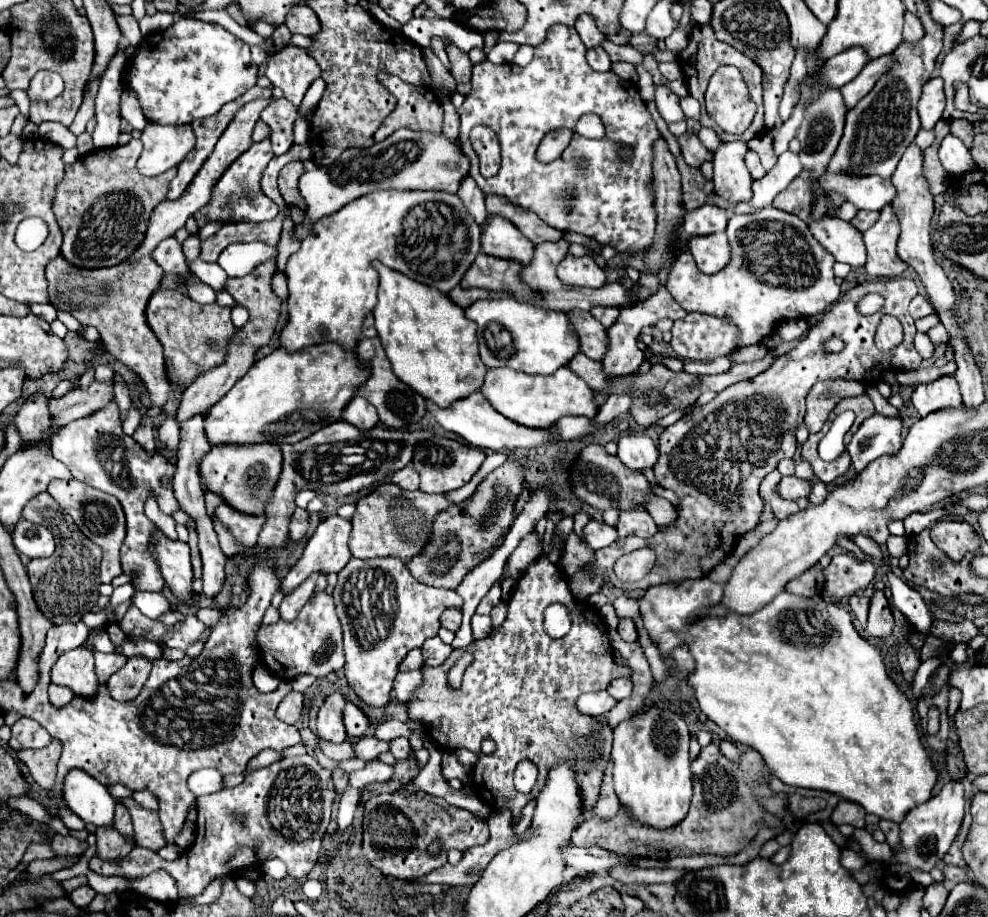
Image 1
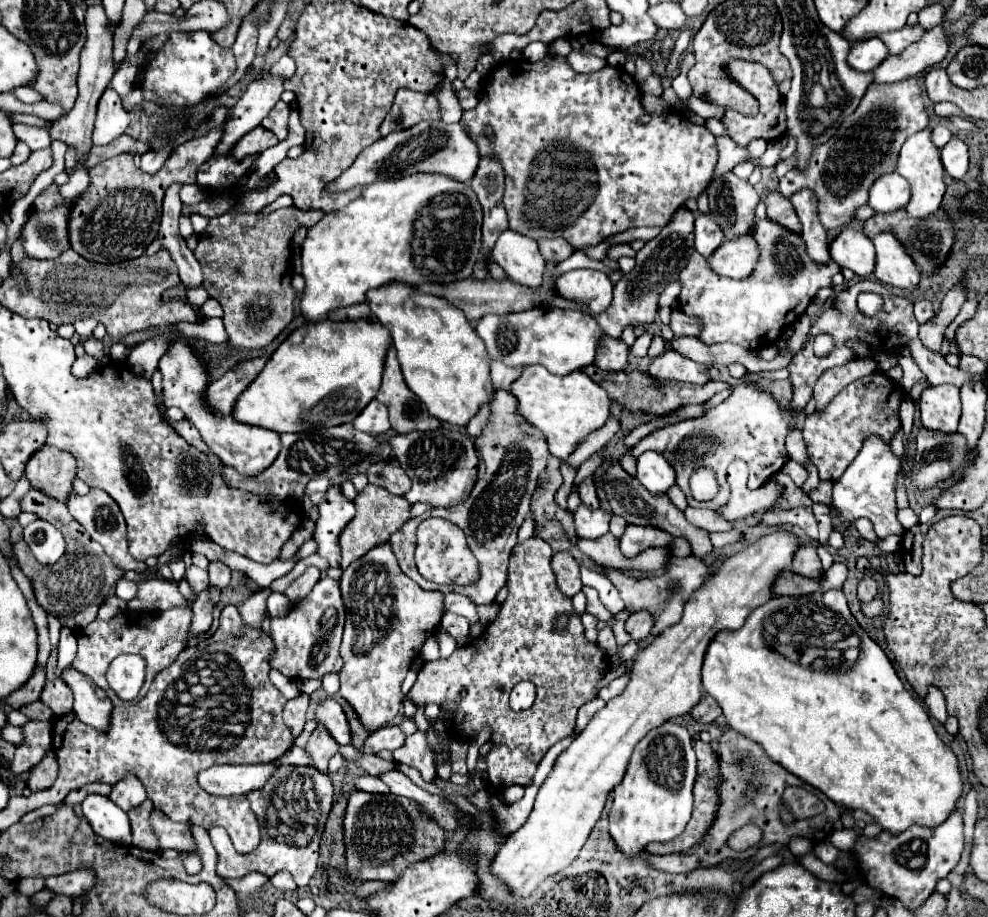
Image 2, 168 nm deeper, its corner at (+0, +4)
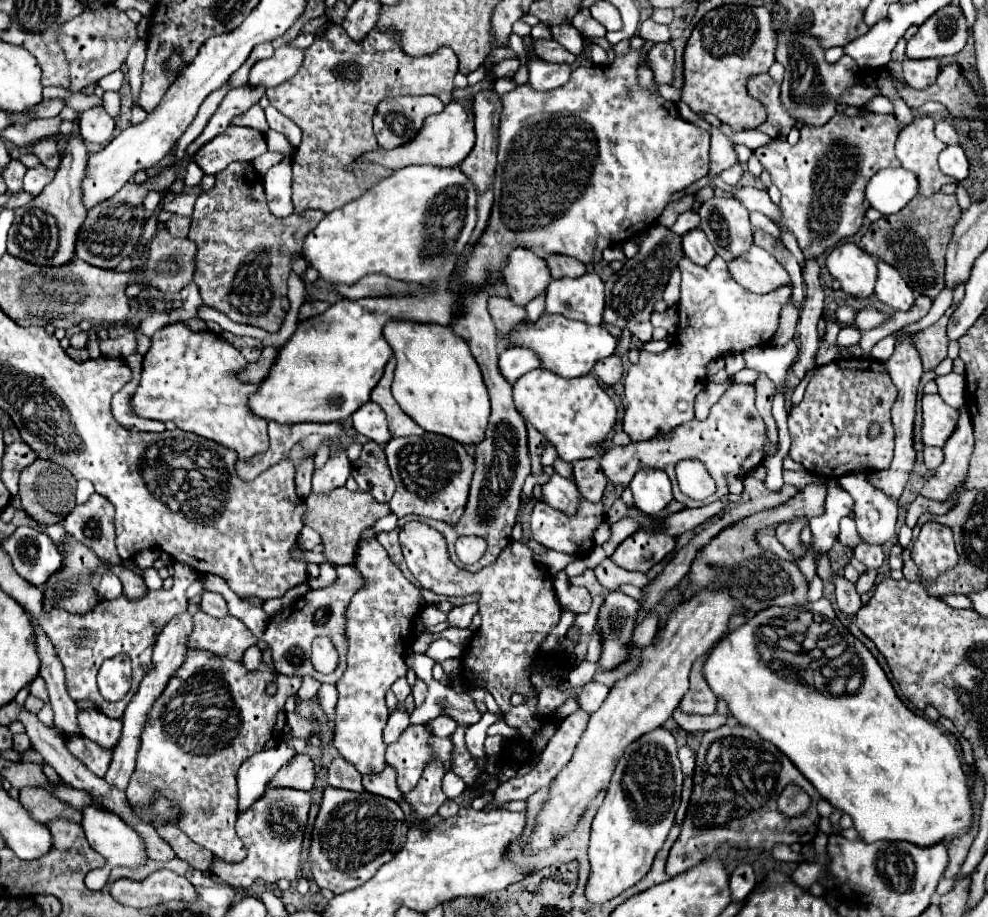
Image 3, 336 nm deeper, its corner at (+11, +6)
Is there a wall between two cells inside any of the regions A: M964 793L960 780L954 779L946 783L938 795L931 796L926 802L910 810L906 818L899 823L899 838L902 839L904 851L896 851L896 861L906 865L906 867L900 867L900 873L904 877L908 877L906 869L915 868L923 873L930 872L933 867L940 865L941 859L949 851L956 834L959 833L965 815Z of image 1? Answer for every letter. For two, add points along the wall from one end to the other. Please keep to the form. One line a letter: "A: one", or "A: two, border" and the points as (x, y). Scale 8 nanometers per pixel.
A: one

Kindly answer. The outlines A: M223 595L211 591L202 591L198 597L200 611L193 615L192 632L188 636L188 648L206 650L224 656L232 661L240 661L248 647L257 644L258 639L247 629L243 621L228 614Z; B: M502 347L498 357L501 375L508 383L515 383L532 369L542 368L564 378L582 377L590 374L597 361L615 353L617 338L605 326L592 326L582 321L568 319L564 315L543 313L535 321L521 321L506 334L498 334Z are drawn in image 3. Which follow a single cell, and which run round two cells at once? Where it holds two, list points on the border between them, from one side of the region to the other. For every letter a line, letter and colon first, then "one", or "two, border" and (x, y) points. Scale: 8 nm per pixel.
A: two, border (201, 610), (214, 618), (221, 618), (228, 614)
B: two, border (502, 349), (513, 346), (529, 348), (538, 358), (541, 367)

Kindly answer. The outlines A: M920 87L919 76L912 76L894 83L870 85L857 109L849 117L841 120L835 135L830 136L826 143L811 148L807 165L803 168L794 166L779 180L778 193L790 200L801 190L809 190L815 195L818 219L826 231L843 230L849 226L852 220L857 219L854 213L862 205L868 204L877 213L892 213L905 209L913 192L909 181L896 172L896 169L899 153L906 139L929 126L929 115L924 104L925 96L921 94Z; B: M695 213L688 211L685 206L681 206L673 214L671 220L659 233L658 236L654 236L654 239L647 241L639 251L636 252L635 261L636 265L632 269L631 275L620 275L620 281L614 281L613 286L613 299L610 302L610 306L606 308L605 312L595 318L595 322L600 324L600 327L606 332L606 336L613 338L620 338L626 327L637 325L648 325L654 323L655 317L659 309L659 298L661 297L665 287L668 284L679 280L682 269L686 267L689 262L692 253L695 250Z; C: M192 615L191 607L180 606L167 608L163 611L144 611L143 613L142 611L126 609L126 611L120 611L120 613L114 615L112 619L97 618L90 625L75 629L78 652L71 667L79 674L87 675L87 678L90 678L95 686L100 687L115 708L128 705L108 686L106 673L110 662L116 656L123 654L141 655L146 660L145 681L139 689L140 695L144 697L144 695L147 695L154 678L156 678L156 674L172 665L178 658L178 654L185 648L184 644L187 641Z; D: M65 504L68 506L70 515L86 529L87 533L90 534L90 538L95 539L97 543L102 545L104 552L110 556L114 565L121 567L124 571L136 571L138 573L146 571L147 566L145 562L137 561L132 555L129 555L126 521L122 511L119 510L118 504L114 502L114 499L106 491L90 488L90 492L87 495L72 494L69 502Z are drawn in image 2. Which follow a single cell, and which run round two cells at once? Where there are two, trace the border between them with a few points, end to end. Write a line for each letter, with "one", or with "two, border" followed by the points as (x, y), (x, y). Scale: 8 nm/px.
A: two, border (895, 172), (882, 174), (869, 187), (867, 203)
B: one
C: one
D: one

